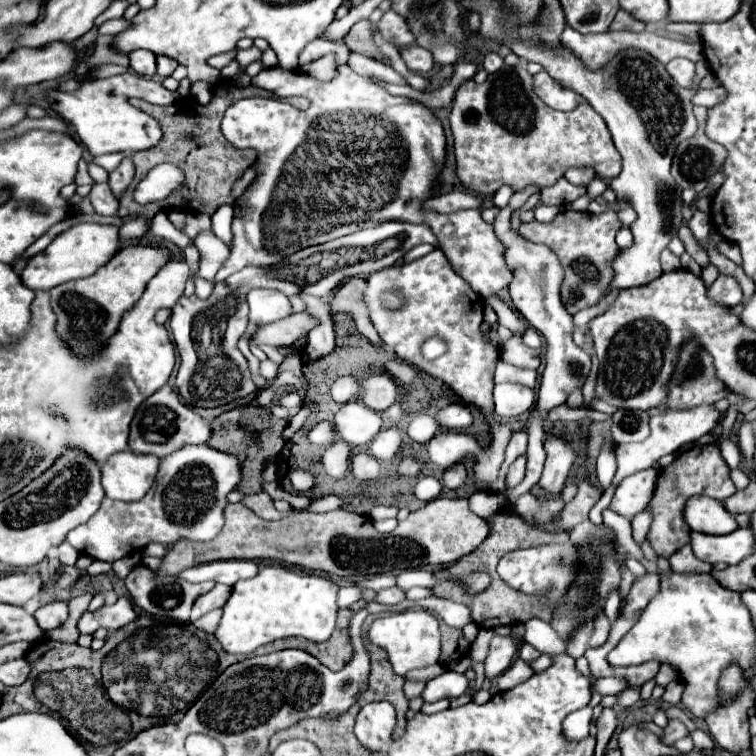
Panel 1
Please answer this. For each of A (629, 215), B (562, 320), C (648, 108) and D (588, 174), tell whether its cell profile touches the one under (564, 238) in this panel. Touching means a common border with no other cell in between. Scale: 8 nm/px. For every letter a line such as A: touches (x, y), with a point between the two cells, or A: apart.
A: touches (619, 220)
B: touches (559, 263)
C: touches (612, 270)
D: apart

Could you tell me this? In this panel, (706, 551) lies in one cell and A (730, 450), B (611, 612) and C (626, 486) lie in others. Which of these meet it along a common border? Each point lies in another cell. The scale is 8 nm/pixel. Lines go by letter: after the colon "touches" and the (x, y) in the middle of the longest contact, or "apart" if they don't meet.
A: apart
B: apart
C: apart

